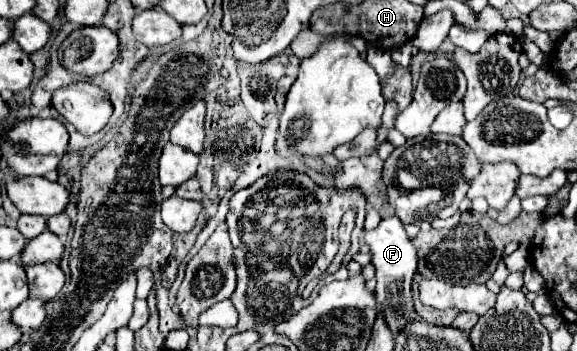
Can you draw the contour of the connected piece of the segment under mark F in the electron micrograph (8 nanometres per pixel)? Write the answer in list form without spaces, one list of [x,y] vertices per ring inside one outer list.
[[[385,217],[373,231],[363,231],[363,243],[369,245],[371,265],[375,267],[377,287],[375,297],[385,311],[385,321],[397,333],[405,327],[405,319],[415,319],[415,309],[411,301],[411,279],[417,269],[417,251],[409,241],[403,223],[397,217]]]

